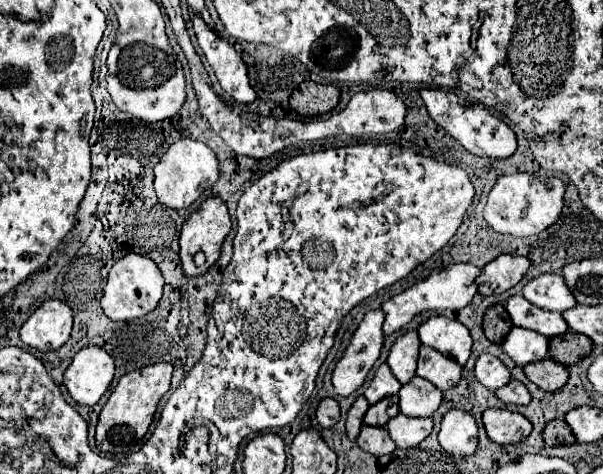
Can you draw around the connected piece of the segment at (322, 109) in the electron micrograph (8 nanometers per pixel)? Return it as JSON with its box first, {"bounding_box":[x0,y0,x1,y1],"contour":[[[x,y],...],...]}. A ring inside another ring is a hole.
{"bounding_box":[289,81,339,115],"contour":[[[303,81],[291,95],[289,105],[299,115],[323,115],[339,103],[339,89],[335,85],[321,85]]]}

